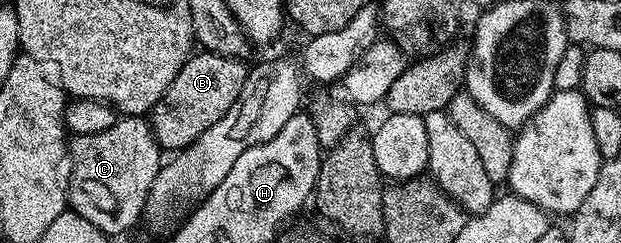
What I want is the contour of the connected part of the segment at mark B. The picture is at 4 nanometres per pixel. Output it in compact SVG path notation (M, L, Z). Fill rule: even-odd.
M195 52L180 67L176 79L164 91L153 109L148 114L154 138L166 151L187 149L193 141L197 141L212 123L220 123L228 111L232 111L240 99L240 91L244 91L248 65L245 60L236 57L225 57L219 53Z

